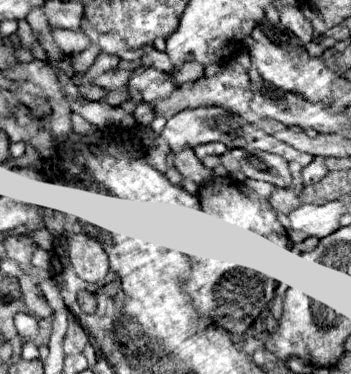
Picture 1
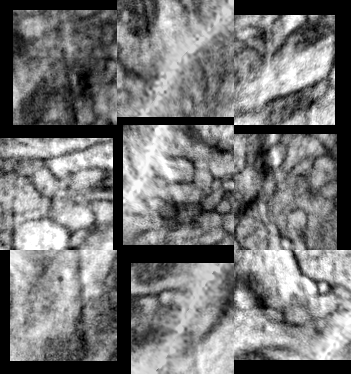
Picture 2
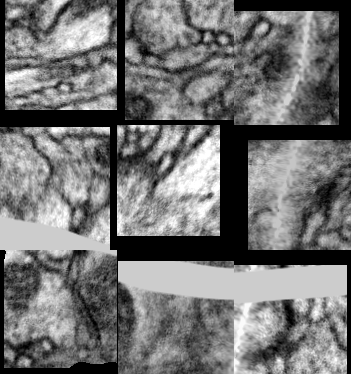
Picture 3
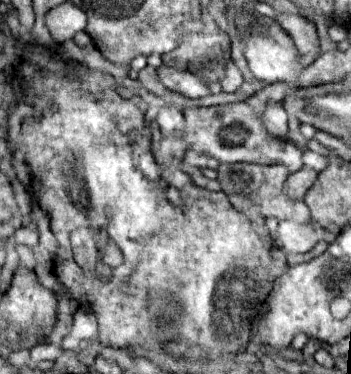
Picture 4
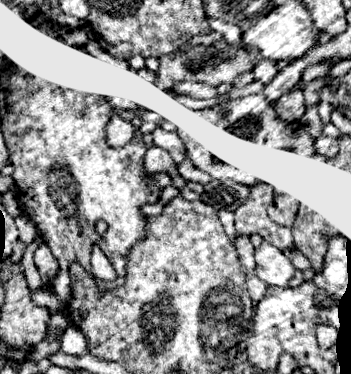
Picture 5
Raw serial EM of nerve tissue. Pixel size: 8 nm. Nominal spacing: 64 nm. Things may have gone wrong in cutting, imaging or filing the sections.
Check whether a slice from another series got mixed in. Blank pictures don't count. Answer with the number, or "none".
none

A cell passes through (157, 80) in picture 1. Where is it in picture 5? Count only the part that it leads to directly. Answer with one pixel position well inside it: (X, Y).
(171, 142)

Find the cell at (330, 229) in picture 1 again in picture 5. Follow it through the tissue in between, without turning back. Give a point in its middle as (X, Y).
(273, 268)

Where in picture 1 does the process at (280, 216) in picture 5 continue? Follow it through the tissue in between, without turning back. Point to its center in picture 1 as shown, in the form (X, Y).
(316, 173)

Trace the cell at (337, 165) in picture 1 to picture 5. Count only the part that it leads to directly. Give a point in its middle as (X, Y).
(329, 147)

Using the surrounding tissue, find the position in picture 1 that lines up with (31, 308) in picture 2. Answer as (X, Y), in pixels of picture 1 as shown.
(189, 321)

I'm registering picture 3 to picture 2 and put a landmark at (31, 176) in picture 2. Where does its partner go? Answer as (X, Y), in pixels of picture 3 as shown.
(29, 136)

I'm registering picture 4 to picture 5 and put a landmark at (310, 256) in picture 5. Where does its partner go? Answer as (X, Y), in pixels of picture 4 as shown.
(328, 226)

